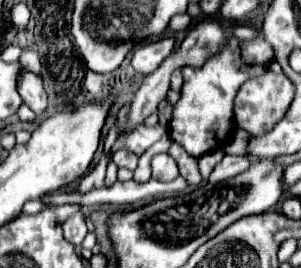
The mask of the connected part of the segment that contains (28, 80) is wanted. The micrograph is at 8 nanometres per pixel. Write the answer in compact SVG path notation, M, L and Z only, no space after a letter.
M20 67L20 73L18 73L18 93L34 113L42 113L46 109L48 97L42 87L42 77L24 67Z

